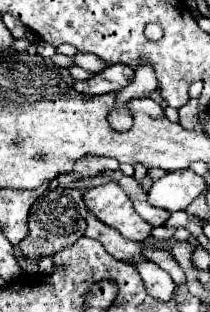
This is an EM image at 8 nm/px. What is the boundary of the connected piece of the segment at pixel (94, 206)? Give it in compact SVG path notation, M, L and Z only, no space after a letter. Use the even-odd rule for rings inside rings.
M106 183L84 193L88 211L108 227L114 227L122 237L130 241L146 241L152 225L146 223L132 207L130 197L118 183Z

